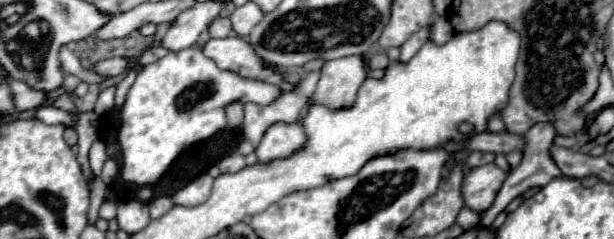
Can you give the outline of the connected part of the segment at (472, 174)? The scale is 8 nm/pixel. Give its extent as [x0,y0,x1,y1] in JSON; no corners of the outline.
[462,164,506,212]

